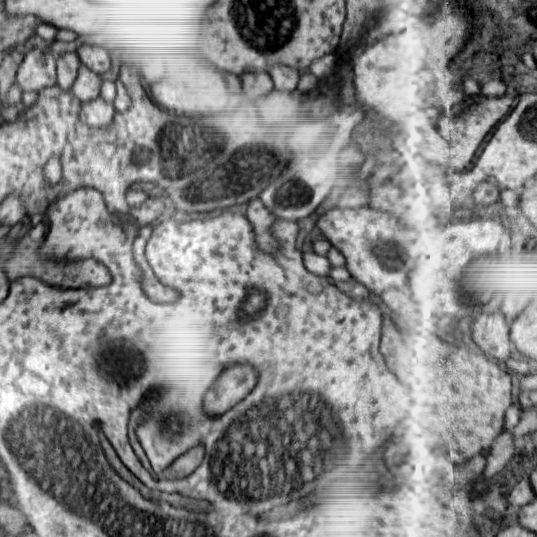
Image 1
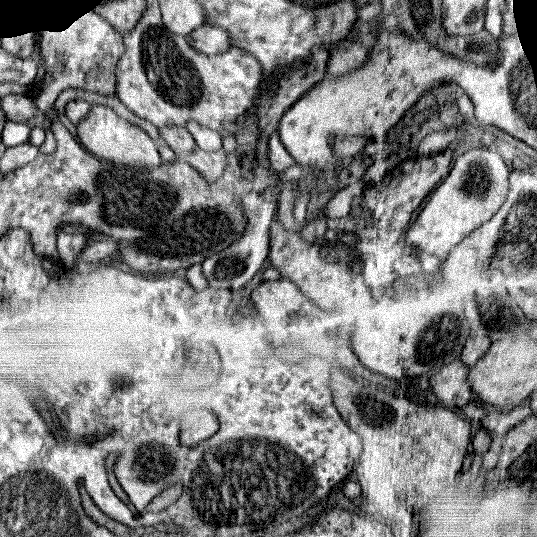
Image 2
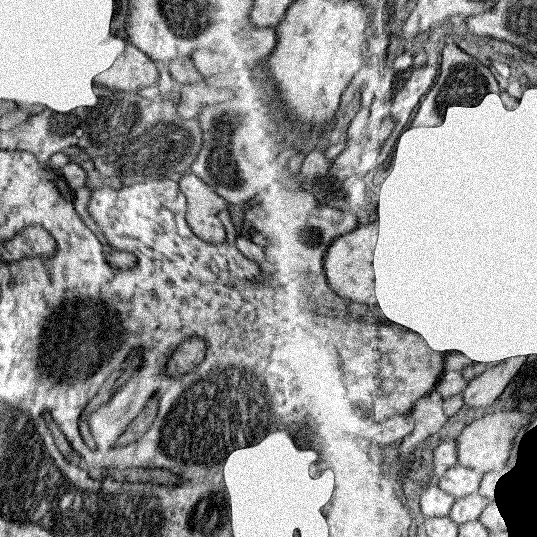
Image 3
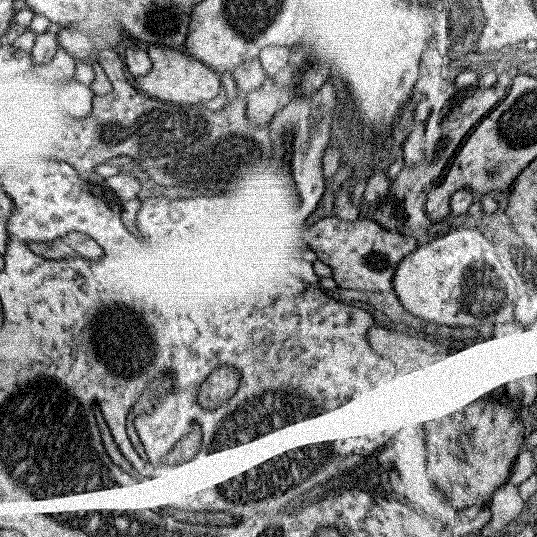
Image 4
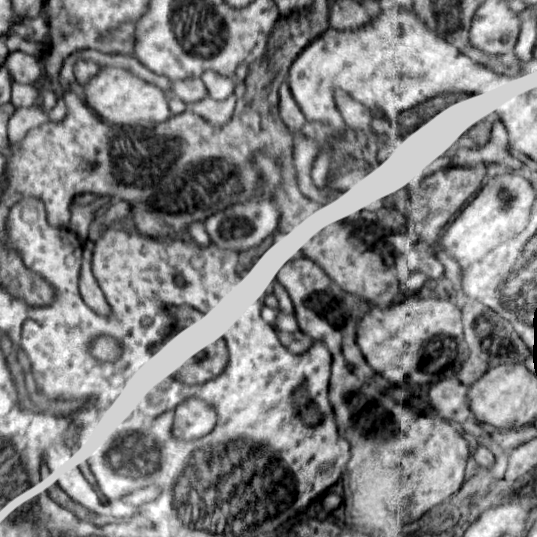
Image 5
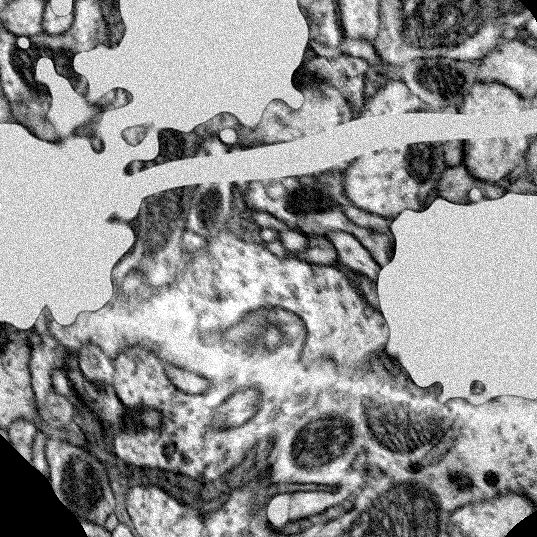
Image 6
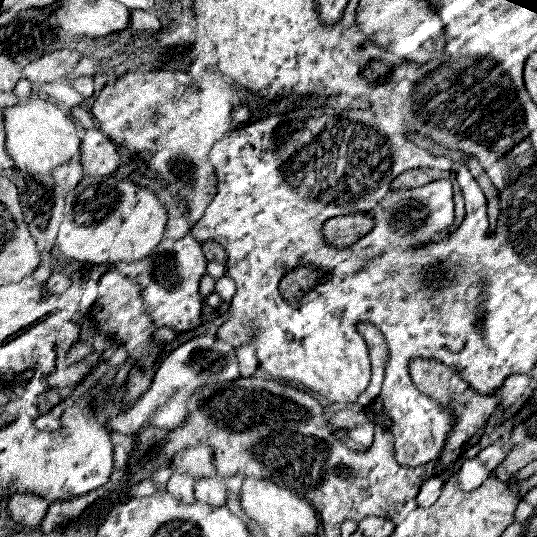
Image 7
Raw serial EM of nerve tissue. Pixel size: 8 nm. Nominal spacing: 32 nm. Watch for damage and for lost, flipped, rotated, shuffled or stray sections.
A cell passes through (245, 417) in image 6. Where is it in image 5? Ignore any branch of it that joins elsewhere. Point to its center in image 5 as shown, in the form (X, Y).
(105, 351)

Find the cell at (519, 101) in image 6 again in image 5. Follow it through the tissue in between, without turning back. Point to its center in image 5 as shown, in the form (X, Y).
(510, 397)

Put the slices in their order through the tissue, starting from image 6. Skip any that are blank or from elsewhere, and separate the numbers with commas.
6, 5, 2, 7, 1, 4, 3

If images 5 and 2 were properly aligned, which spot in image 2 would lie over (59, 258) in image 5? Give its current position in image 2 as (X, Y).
(46, 295)

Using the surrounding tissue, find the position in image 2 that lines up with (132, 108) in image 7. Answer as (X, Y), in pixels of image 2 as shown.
(438, 447)

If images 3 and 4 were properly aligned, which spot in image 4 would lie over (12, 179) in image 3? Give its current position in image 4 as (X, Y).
(51, 189)

